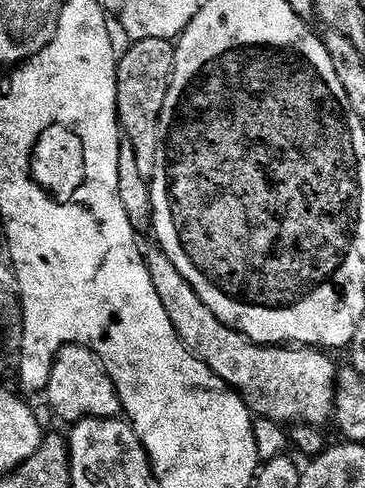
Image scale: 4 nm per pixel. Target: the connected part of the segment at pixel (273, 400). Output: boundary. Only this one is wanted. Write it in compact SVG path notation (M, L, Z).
M164 251L148 252L147 262L155 293L159 293L159 301L163 301L163 309L167 309L167 317L171 317L171 325L185 342L185 348L233 388L254 416L273 419L282 425L319 428L334 418L339 367L333 364L329 356L332 354L316 347L252 343L240 331L232 331L226 323L218 321Z

